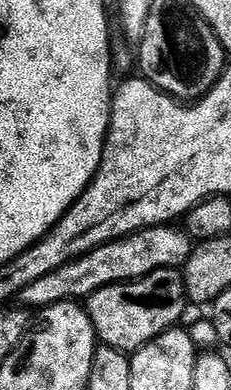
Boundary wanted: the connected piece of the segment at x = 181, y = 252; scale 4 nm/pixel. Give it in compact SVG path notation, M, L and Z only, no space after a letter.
M172 223L146 227L138 230L137 233L119 237L116 241L108 241L86 256L78 257L58 267L58 271L50 271L50 275L42 275L40 279L34 279L34 283L30 283L18 295L18 301L21 301L25 305L21 306L28 311L39 311L63 301L79 302L81 299L91 297L99 289L105 289L108 285L137 281L159 269L183 270L193 248L194 241L188 236L187 228L177 227Z

